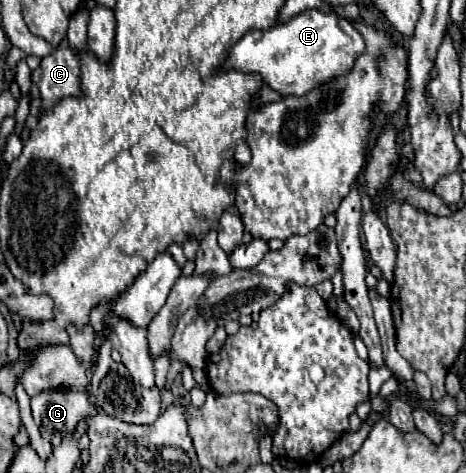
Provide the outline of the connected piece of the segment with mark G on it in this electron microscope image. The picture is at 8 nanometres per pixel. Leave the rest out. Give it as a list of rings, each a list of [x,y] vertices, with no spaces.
[[[49,391],[31,399],[33,419],[41,429],[41,437],[53,447],[63,441],[65,435],[73,433],[77,425],[91,415],[85,393]]]

